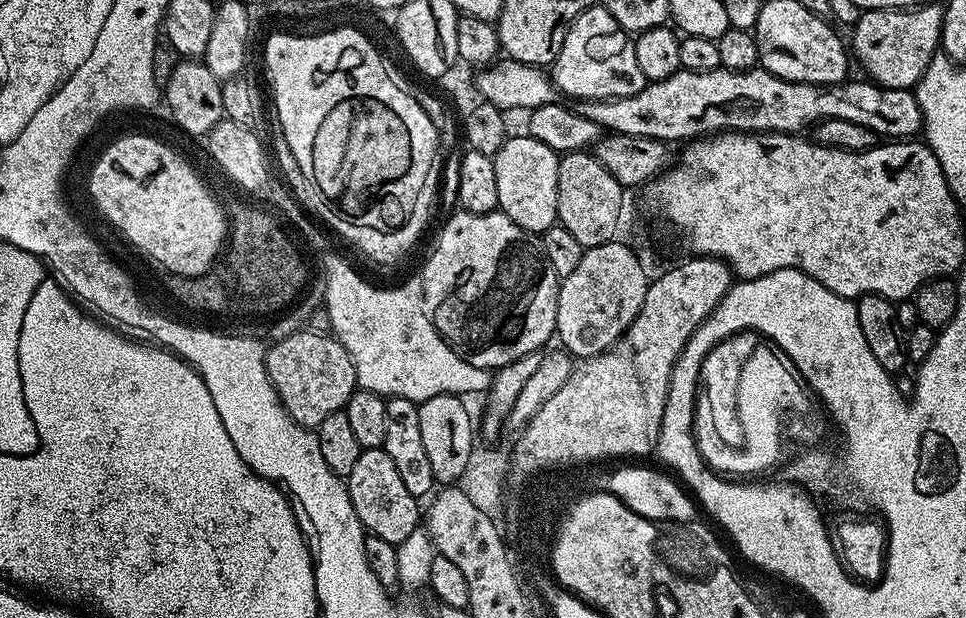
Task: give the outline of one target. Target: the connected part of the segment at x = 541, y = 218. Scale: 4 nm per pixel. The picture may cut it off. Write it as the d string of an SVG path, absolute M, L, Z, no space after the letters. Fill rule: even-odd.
M530 135L515 136L505 140L502 150L498 150L494 157L494 174L498 174L499 211L506 213L528 232L543 234L557 223L560 156L550 146Z

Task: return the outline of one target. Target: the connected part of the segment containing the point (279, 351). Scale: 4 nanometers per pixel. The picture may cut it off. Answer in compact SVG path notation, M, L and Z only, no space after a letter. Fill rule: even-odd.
M311 330L292 332L267 349L264 370L280 395L284 408L303 428L315 429L330 414L339 412L357 391L355 362L332 334L323 336Z

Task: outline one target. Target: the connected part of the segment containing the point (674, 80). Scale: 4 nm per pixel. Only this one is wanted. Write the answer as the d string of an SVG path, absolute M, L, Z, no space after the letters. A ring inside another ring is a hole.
M757 66L748 72L735 72L729 68L718 67L714 70L706 70L705 72L686 72L679 71L670 74L670 78L662 78L661 80L653 80L645 83L642 90L638 90L638 94L630 94L626 98L614 98L613 100L586 100L579 105L579 112L586 118L590 118L590 122L598 122L602 130L607 130L609 133L621 132L622 134L634 134L642 138L654 138L665 142L673 142L672 140L684 140L683 142L691 142L697 138L703 138L713 135L717 132L786 132L789 134L800 134L805 130L811 129L813 126L820 123L822 120L830 118L842 118L846 122L854 122L857 126L867 126L870 130L876 132L877 137L887 138L892 142L904 142L909 138L916 138L921 135L924 119L922 118L922 110L916 101L915 91L907 88L883 88L880 84L874 84L867 78L859 78L860 80L852 80L853 78L845 79L843 84L799 84L793 80L783 80L774 74L764 71L763 68Z

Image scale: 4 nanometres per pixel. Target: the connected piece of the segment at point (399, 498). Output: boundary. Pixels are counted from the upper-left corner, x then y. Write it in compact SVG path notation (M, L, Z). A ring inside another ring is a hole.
M383 448L363 449L354 470L350 470L350 474L346 477L346 483L350 502L354 502L354 514L358 514L367 535L378 535L386 542L398 546L406 538L410 538L410 534L414 534L416 528L421 527L422 508L416 505L419 504L418 498L414 494L410 494L410 490L406 490L398 469L394 466L394 462L390 462L390 454L386 454Z

